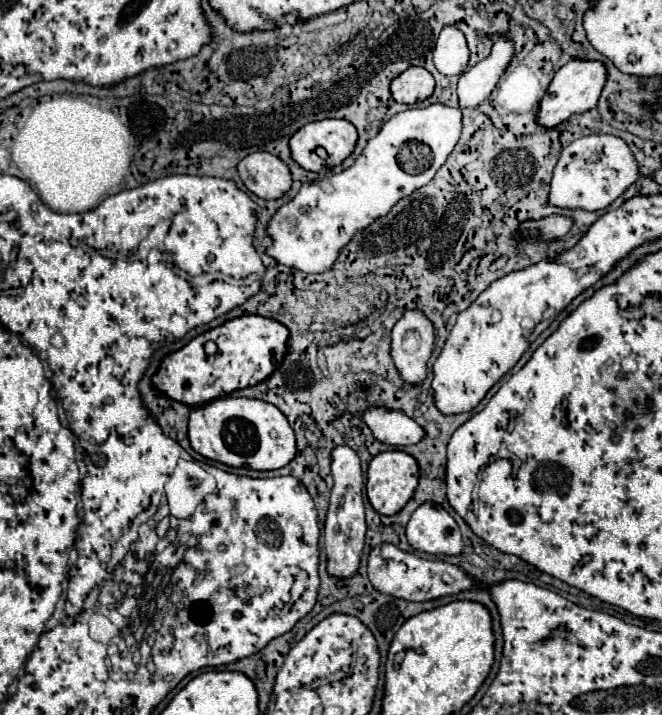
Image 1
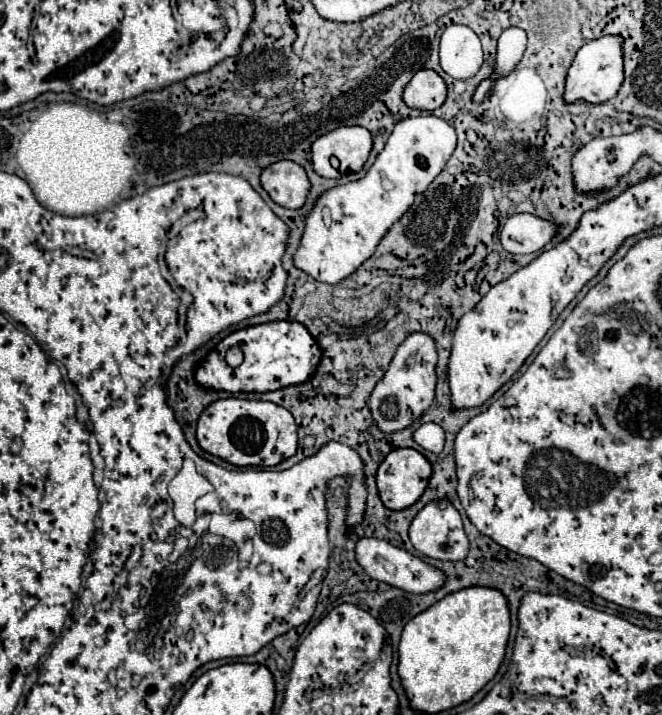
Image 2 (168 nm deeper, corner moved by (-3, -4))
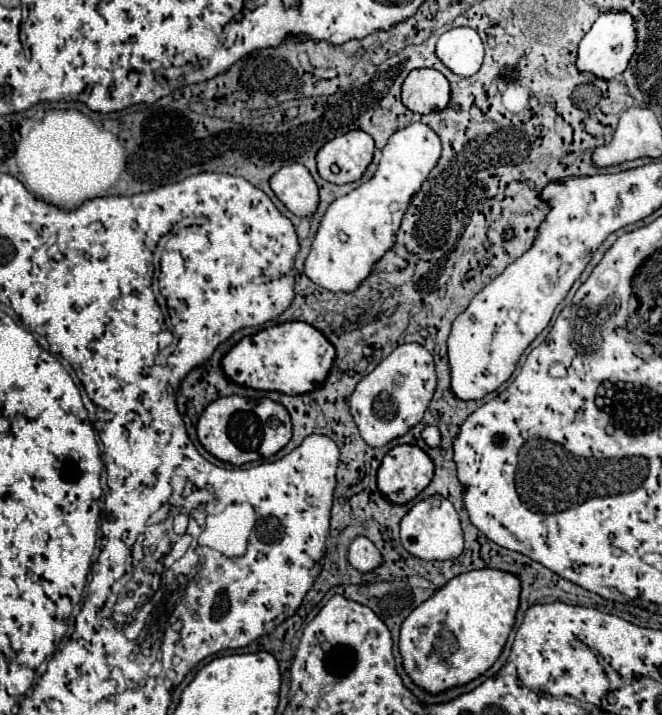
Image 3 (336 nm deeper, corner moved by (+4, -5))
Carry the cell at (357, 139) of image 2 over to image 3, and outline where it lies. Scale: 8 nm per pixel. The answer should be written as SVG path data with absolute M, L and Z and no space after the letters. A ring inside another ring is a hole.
M348 131L328 141L316 155L318 173L330 183L352 183L358 181L374 155L374 139L364 131ZM336 163L340 173L334 175L330 165Z

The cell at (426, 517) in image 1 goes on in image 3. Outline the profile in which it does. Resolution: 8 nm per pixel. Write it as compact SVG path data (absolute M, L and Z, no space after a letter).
M428 497L418 501L402 519L400 523L400 539L408 553L412 553L418 559L456 559L462 553L462 527L460 517L454 509L454 505L440 497Z

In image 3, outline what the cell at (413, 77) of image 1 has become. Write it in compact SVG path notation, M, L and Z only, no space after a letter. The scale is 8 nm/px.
M414 69L402 85L402 103L414 113L432 113L448 105L450 85L436 69Z

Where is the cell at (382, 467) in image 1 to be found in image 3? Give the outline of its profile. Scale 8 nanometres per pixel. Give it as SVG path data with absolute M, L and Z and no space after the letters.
M416 445L392 447L378 469L378 491L390 503L408 503L434 475L432 459Z

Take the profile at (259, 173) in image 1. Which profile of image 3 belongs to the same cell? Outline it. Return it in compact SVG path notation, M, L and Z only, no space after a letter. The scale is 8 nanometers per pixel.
M292 163L276 171L270 179L274 195L296 217L310 217L318 205L318 187L304 165Z

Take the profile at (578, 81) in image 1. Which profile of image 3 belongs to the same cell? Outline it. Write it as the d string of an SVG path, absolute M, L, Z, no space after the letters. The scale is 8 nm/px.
M602 13L592 29L582 37L576 57L576 67L582 73L592 73L598 79L610 81L616 79L626 67L630 57L636 51L636 33L634 33L634 21L628 13Z

